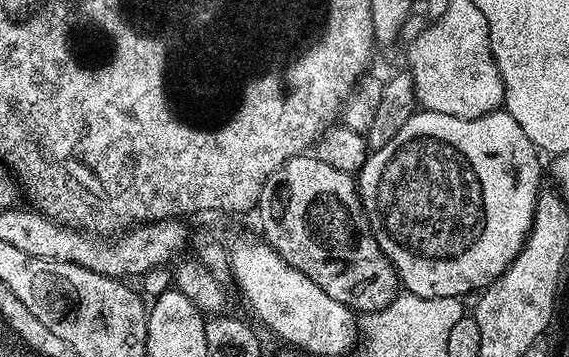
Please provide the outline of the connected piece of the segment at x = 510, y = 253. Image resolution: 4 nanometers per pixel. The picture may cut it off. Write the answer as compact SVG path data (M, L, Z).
M503 108L480 118L458 118L420 109L407 118L405 124L401 124L399 131L384 147L372 149L363 162L363 167L357 171L359 197L363 199L364 207L369 208L371 228L375 231L375 238L399 274L402 289L408 294L416 294L419 297L462 299L466 294L482 291L503 275L511 266L513 259L519 255L521 248L527 243L527 235L531 233L531 225L535 219L535 205L541 193L539 177L542 176L543 170L539 167L539 158L541 159L540 151L536 150L529 136L521 132L521 124L517 124L517 120L513 120L513 116Z

